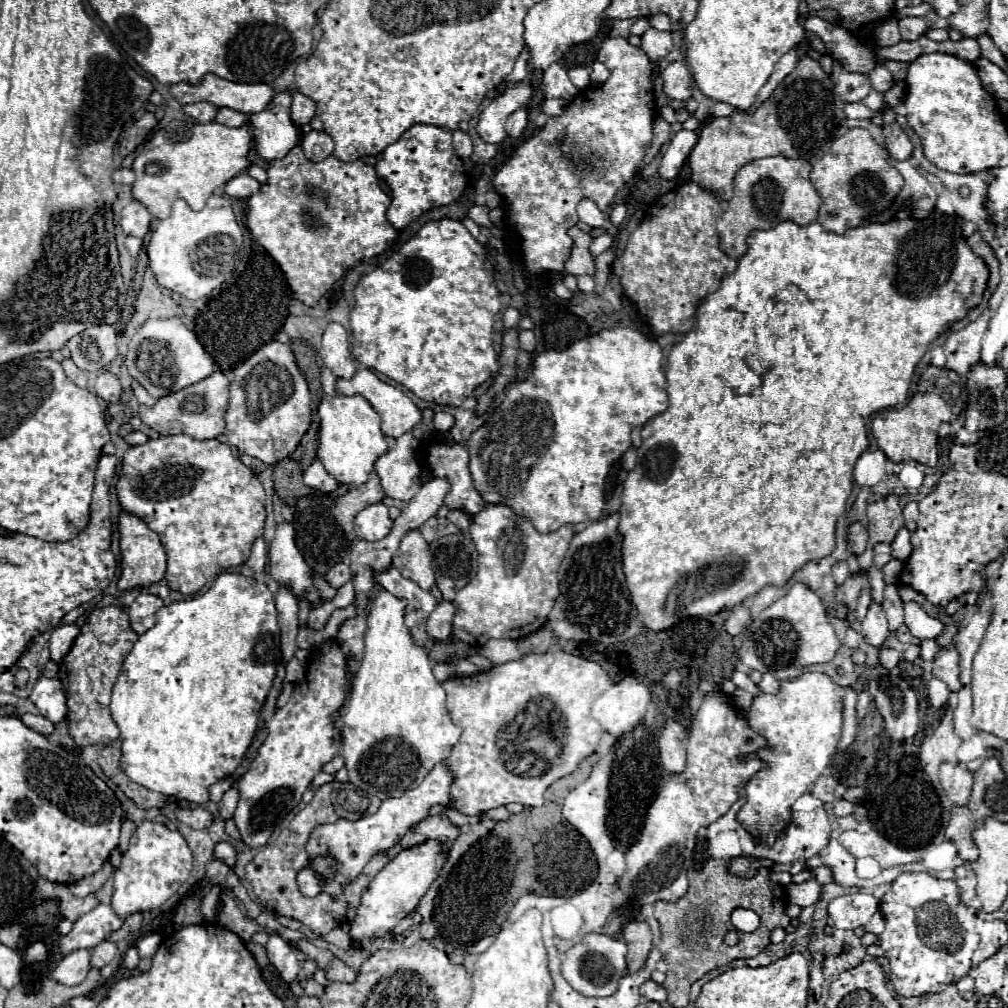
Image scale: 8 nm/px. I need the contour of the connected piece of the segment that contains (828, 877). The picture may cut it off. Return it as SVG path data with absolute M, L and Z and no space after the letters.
M820 865L820 867L816 867L816 869L810 869L812 871L812 875L814 875L814 879L820 883L820 885L826 885L826 883L830 883L834 877L832 877L832 869L830 867L826 867L826 865Z

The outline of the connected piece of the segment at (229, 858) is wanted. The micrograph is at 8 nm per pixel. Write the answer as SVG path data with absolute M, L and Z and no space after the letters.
M228 841L216 843L216 847L214 847L214 855L216 855L218 859L222 859L228 867L232 867L232 865L236 863L236 851L234 851L234 847L232 847Z

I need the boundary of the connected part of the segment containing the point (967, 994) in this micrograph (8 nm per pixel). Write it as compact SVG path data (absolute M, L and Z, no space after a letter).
M970 977L960 979L960 981L956 983L956 987L958 987L960 997L964 997L964 999L972 999L972 997L974 997L974 981L972 981Z

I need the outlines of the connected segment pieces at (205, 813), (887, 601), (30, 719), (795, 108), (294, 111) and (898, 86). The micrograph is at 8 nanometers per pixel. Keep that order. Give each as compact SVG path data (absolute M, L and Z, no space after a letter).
M202 805L182 807L176 811L176 817L178 817L178 821L182 821L194 829L206 829L212 825L212 813Z
M886 585L884 587L884 603L882 603L884 611L886 611L886 617L888 617L888 625L890 625L890 631L898 631L898 627L904 623L902 621L902 599L898 595L898 589L896 585Z
M26 713L26 715L22 715L20 719L24 721L24 725L28 725L30 729L34 729L36 733L42 733L42 735L54 733L54 723L50 723L50 721L48 721L46 717L42 717L42 715L30 715L30 713Z
M812 57L798 61L794 71L776 87L754 115L734 113L732 117L708 119L700 129L700 139L690 153L692 181L714 191L720 201L732 197L732 179L736 171L762 157L786 155L792 159L806 159L816 163L838 135L838 121L834 115L834 83Z
M294 91L294 99L292 99L292 109L290 109L292 121L300 127L310 123L310 119L316 115L316 105L310 97L302 95L300 91Z
M898 81L898 83L894 83L886 93L884 93L884 101L890 105L890 107L898 107L900 103L902 103L902 99L904 99L904 81Z

